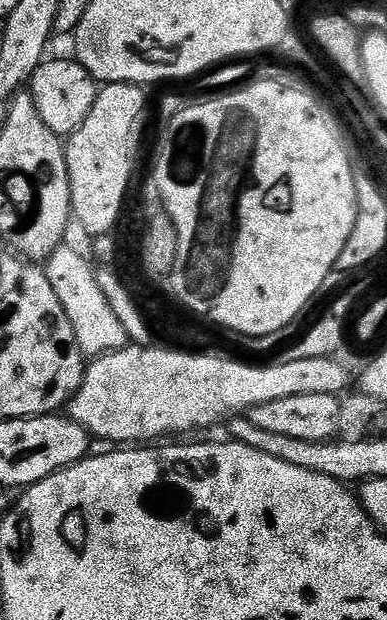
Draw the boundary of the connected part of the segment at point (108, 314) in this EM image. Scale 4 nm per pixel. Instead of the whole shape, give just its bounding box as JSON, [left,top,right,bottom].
[45,244,129,360]

